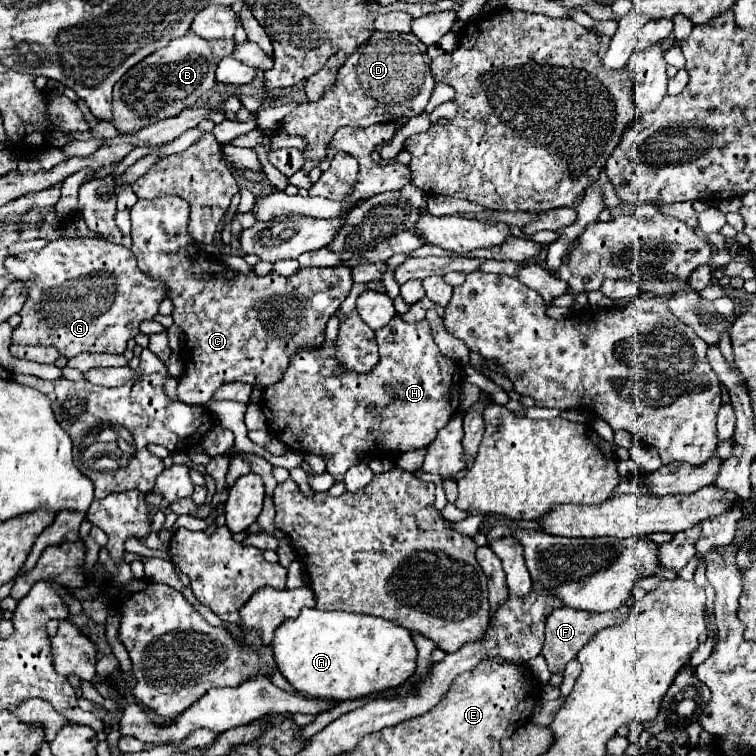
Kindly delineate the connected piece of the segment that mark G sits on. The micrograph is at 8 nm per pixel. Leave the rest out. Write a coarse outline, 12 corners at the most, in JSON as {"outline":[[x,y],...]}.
{"outline":[[59,238],[5,260],[11,344],[123,354],[167,298],[131,250]]}

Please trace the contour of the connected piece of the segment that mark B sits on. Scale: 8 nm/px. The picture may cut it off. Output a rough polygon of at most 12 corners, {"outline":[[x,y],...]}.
{"outline":[[193,32],[129,68],[113,124],[135,134],[193,108],[233,40]]}

